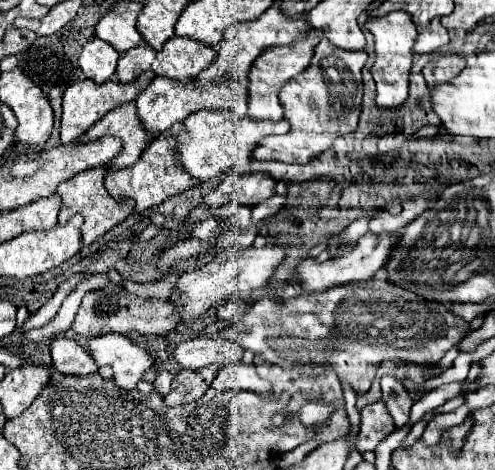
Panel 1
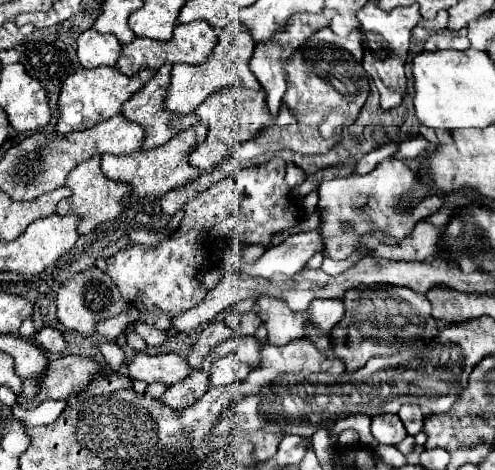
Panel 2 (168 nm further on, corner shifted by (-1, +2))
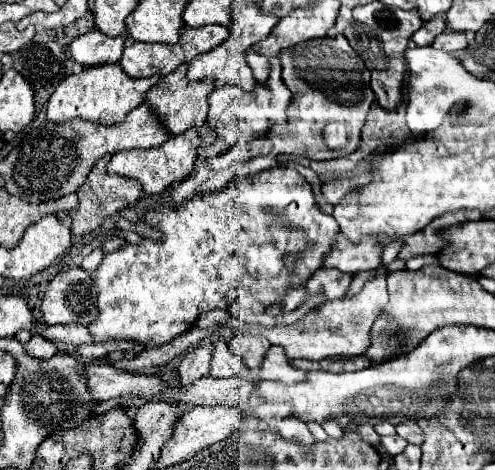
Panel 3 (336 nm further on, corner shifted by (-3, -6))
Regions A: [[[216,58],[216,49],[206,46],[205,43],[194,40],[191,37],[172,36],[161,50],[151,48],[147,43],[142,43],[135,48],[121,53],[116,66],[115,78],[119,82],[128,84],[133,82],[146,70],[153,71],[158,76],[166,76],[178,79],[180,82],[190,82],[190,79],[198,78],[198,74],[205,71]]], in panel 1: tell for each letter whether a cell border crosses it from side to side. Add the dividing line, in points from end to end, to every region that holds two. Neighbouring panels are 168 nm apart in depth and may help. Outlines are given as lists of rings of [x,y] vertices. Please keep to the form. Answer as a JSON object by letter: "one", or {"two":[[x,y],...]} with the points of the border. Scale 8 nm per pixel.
{"A":"one"}

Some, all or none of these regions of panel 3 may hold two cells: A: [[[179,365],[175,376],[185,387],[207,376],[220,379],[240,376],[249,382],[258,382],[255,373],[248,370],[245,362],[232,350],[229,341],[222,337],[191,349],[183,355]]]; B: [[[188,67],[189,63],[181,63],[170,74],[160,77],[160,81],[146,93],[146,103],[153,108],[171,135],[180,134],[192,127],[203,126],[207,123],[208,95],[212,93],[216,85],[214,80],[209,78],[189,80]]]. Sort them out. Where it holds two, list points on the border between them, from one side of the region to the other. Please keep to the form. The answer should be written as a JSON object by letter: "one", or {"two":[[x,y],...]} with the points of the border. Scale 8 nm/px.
{"A":{"two":[[212,341],[209,362],[210,375]]},"B":"one"}

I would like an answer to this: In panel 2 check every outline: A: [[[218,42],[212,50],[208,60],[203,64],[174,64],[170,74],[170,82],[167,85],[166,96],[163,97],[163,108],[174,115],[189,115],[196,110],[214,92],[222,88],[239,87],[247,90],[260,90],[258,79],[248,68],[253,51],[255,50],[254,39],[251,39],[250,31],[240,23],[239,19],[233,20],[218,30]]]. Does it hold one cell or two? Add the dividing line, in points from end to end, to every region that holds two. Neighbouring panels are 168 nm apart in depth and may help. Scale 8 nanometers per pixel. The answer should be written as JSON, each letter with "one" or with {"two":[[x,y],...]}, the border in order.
{"A":"one"}

